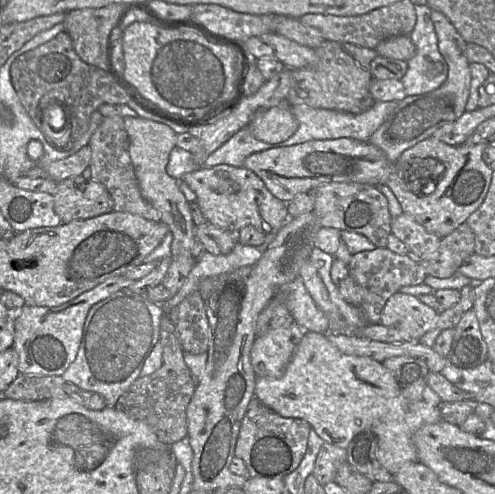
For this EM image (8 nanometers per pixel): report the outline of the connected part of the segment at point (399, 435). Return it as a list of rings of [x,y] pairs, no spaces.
[[[307,331],[304,333],[301,341],[299,342],[285,373],[279,378],[272,377],[258,377],[255,383],[254,398],[258,399],[262,404],[272,409],[279,415],[285,418],[301,418],[306,420],[316,433],[328,443],[336,445],[341,448],[346,448],[352,438],[365,429],[370,429],[375,432],[378,438],[376,456],[379,463],[388,470],[392,475],[395,474],[405,464],[410,464],[418,461],[417,450],[413,442],[414,433],[425,424],[432,424],[442,420],[440,408],[431,405],[425,400],[418,402],[409,402],[400,390],[400,387],[393,376],[393,374],[383,365],[383,363],[376,361],[372,358],[365,356],[347,355],[342,353],[335,347],[329,339],[322,333]]]

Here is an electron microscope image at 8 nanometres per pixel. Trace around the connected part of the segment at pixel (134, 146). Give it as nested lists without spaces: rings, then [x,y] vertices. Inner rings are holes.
[[[124,117],[124,127],[129,136],[129,154],[134,166],[135,175],[142,197],[154,207],[161,216],[161,222],[168,225],[172,233],[171,256],[192,256],[194,245],[195,224],[189,210],[189,202],[179,188],[179,181],[170,177],[166,171],[170,152],[176,146],[176,132],[167,125],[160,124],[141,117]]]

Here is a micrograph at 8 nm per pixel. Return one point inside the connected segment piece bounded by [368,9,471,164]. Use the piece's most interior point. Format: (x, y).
(415, 118)

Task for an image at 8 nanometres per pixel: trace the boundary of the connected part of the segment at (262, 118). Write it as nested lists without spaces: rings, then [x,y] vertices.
[[[285,101],[258,111],[248,128],[257,140],[275,144],[289,139],[298,129],[298,122],[291,111],[291,105]]]

